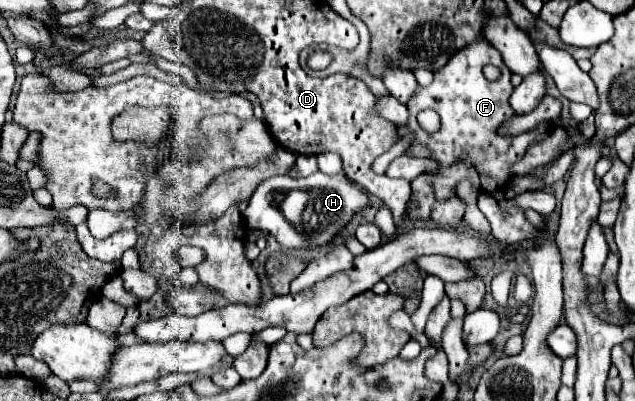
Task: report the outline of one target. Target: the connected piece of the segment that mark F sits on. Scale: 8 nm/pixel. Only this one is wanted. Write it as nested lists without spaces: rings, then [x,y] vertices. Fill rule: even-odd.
[[[487,43],[487,45],[471,45],[471,49],[463,49],[463,53],[455,53],[455,61],[449,61],[443,69],[435,71],[433,83],[429,87],[419,87],[419,93],[415,93],[415,99],[407,103],[407,109],[411,113],[411,123],[397,127],[399,139],[407,131],[415,131],[415,141],[431,147],[437,159],[437,169],[431,175],[435,177],[433,185],[439,199],[447,199],[455,195],[455,185],[461,179],[471,179],[471,183],[481,193],[501,189],[511,177],[509,165],[525,153],[529,143],[535,143],[547,137],[549,123],[541,123],[535,131],[521,133],[517,137],[497,135],[497,127],[503,121],[513,117],[509,107],[511,91],[513,91],[511,73],[503,65],[499,51],[491,43]],[[489,63],[501,71],[501,77],[497,81],[489,81],[483,75],[483,67]],[[423,109],[433,109],[439,113],[441,117],[439,131],[427,133],[417,123],[417,115]]]

